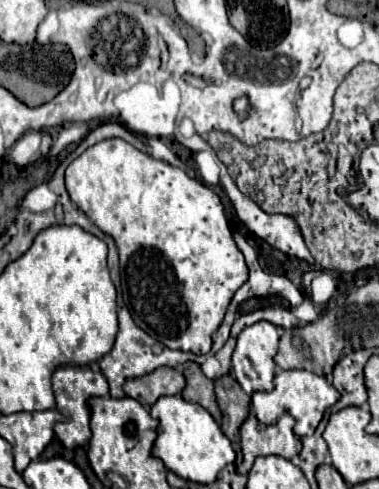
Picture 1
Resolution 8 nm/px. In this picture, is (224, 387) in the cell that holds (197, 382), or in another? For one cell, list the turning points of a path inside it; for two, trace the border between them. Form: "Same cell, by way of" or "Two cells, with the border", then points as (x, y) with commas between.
Two cells, with the border (214, 379), (214, 389), (217, 404), (219, 405), (220, 411), (222, 412), (222, 420), (219, 424)

